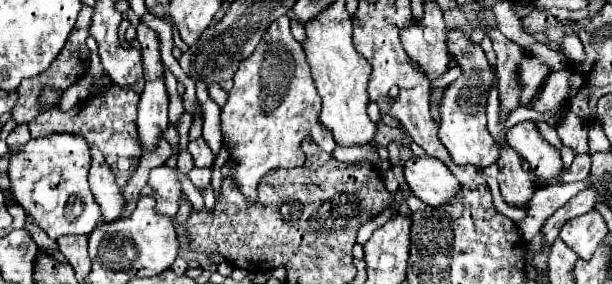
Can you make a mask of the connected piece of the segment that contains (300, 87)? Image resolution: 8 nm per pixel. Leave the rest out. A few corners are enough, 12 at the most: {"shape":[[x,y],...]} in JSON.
{"shape":[[284,19],[234,73],[222,107],[232,179],[248,199],[304,163],[318,117],[304,49]]}

